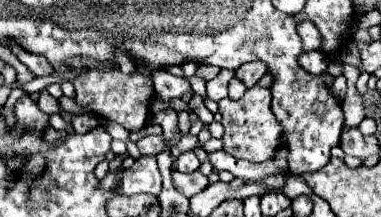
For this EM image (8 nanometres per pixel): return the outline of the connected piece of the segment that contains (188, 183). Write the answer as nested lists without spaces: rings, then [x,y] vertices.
[[[178,170],[172,172],[172,180],[174,180],[174,188],[178,192],[182,192],[186,198],[192,198],[194,194],[202,192],[210,182],[202,172],[192,172],[192,174],[180,174]]]

